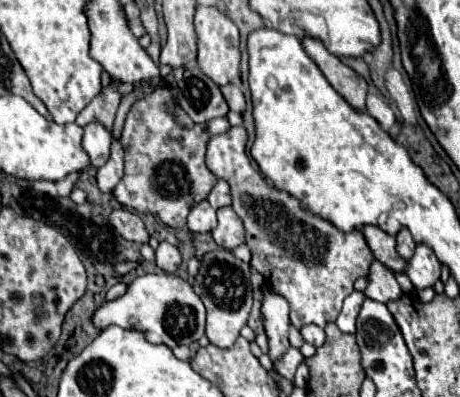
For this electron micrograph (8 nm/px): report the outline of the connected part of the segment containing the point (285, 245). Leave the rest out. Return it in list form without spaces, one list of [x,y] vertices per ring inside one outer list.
[[[231,127],[223,135],[207,141],[207,167],[231,187],[233,209],[241,217],[247,231],[247,247],[251,249],[251,265],[283,295],[291,305],[291,323],[299,329],[315,323],[325,327],[335,321],[341,303],[353,293],[353,283],[369,273],[373,253],[361,231],[343,233],[329,221],[309,213],[295,197],[267,185],[259,171],[253,169],[247,153],[245,127]]]

